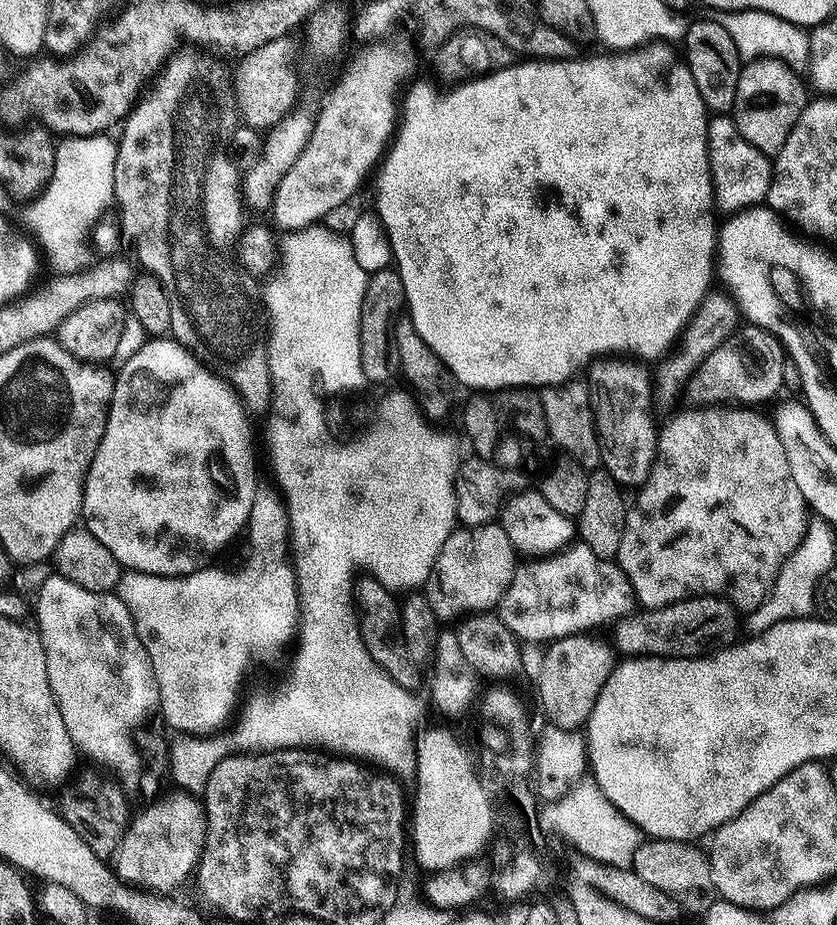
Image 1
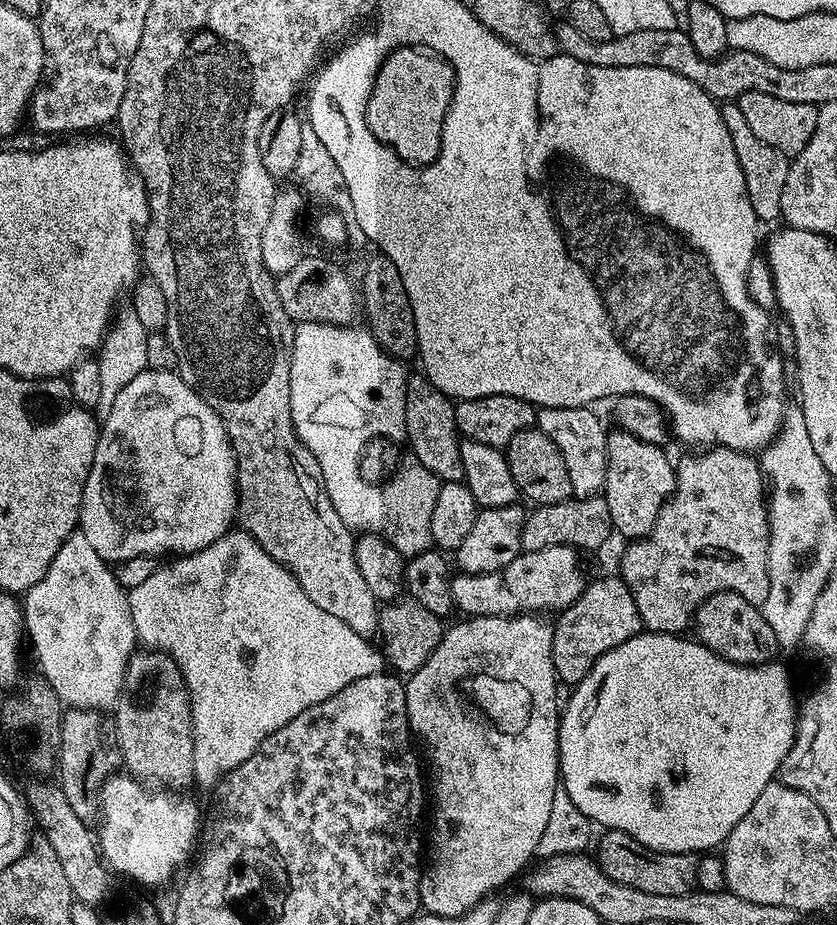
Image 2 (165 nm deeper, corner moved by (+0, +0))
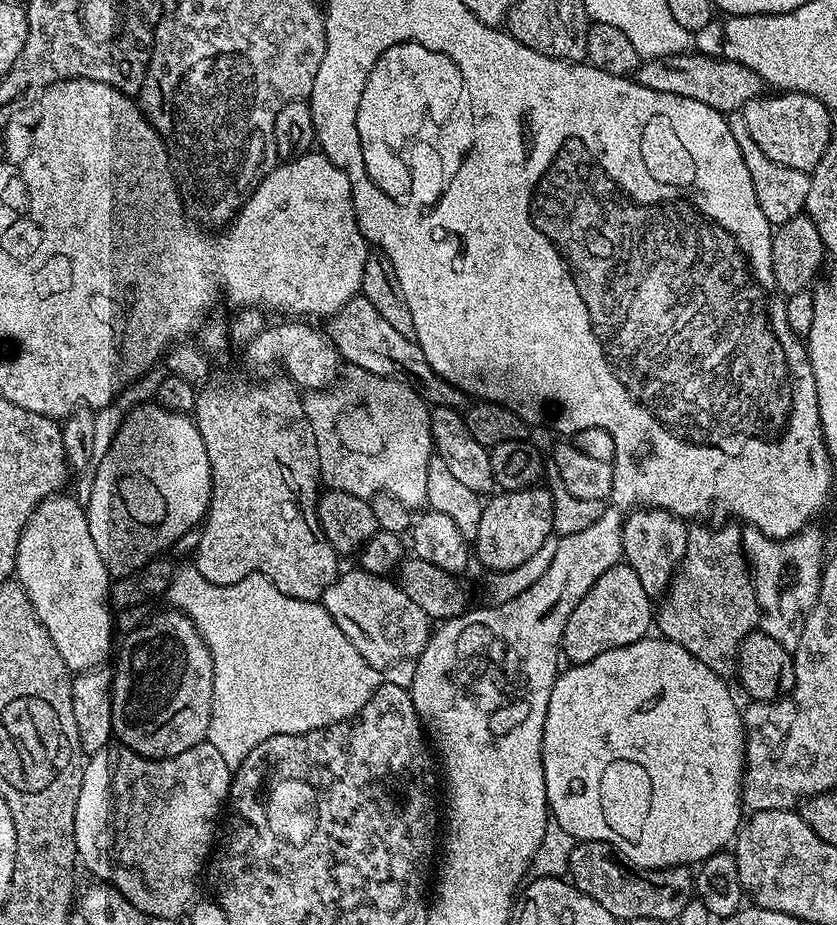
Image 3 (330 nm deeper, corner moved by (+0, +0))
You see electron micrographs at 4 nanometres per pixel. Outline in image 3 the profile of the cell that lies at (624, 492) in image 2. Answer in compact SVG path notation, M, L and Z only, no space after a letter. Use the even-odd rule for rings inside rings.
M642 508L629 511L624 518L620 545L624 551L623 559L638 574L642 590L653 598L663 597L667 592L676 569L684 561L689 525L681 517L661 508Z

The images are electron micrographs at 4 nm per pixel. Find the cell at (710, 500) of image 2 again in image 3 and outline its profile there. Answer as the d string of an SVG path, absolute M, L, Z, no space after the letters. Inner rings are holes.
M724 524L721 528L689 527L684 561L676 569L676 575L654 612L654 624L657 629L660 627L659 635L663 639L678 642L678 646L698 658L698 662L710 666L710 670L725 678L737 671L740 644L751 632L757 631L760 622L760 607L756 601L750 564L742 555L742 540L740 544L740 532L735 528L737 525L732 524Z

